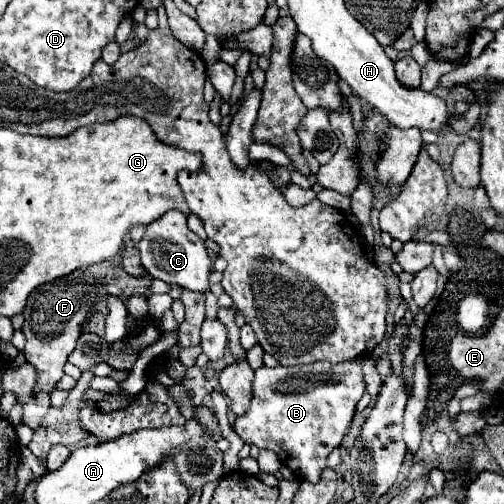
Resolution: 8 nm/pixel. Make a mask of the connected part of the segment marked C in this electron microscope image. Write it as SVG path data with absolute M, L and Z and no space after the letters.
M169 210L161 218L153 220L137 246L141 250L141 264L153 278L193 292L209 290L211 258L207 254L205 242L187 228L187 220L181 212Z

